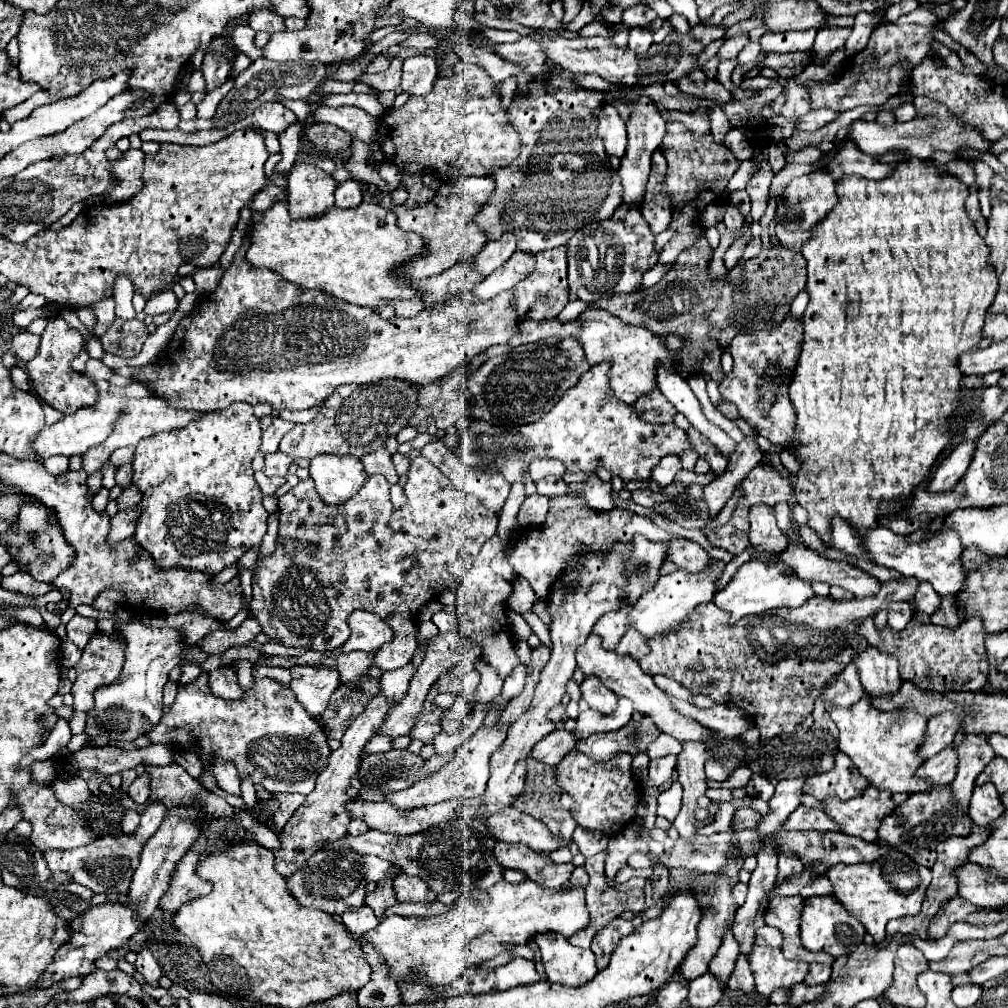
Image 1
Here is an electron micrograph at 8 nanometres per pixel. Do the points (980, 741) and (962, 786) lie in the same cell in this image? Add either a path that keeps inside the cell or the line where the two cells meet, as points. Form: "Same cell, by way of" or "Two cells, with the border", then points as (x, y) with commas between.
Same cell, by way of (968, 743), (969, 779)

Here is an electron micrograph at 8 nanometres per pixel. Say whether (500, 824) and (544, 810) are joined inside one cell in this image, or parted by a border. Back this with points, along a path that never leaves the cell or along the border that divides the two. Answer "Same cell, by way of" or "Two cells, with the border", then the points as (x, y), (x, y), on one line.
Two cells, with the border (513, 806), (526, 813), (526, 815), (530, 815), (530, 817), (545, 823), (552, 832), (552, 835), (561, 837), (568, 843)

